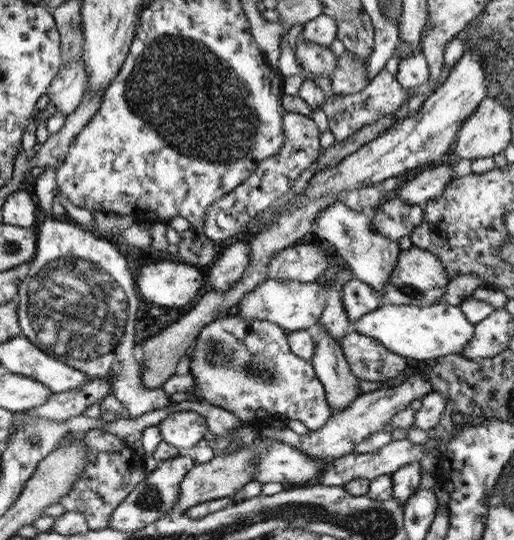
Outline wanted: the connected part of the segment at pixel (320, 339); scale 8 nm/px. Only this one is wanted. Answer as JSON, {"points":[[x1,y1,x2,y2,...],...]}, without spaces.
{"points":[[316,322,310,331,316,339,316,350,312,356,312,365,317,378,324,386,326,400,334,410,344,410,354,398,362,394,360,380,350,369,344,357,341,345,328,334,328,330]]}

